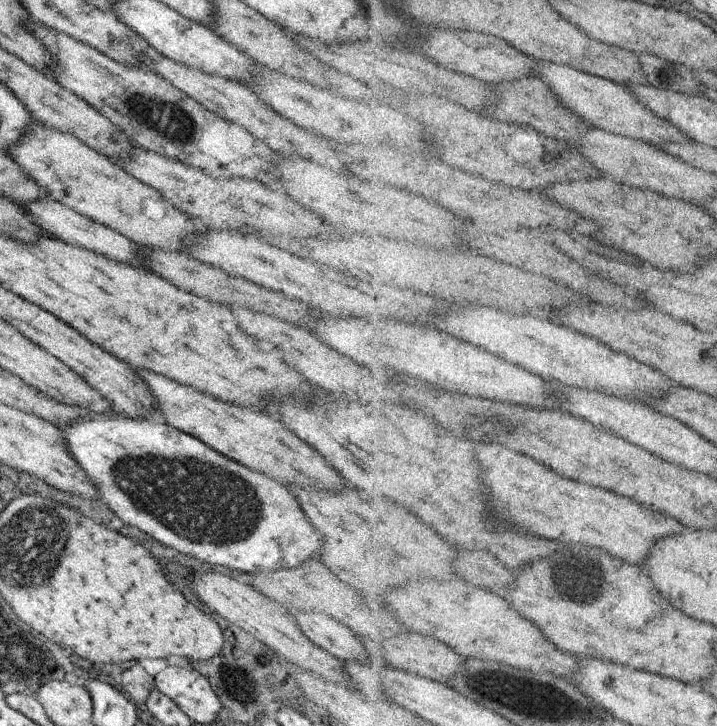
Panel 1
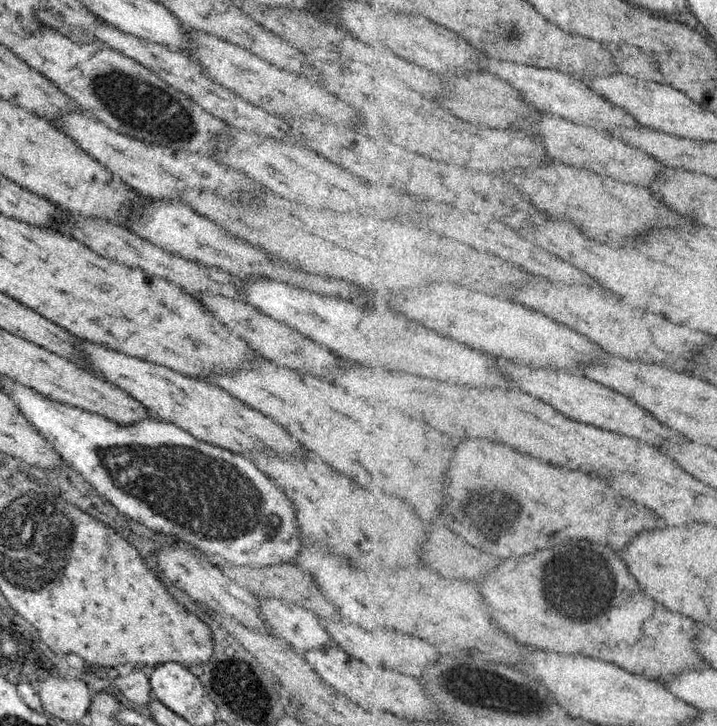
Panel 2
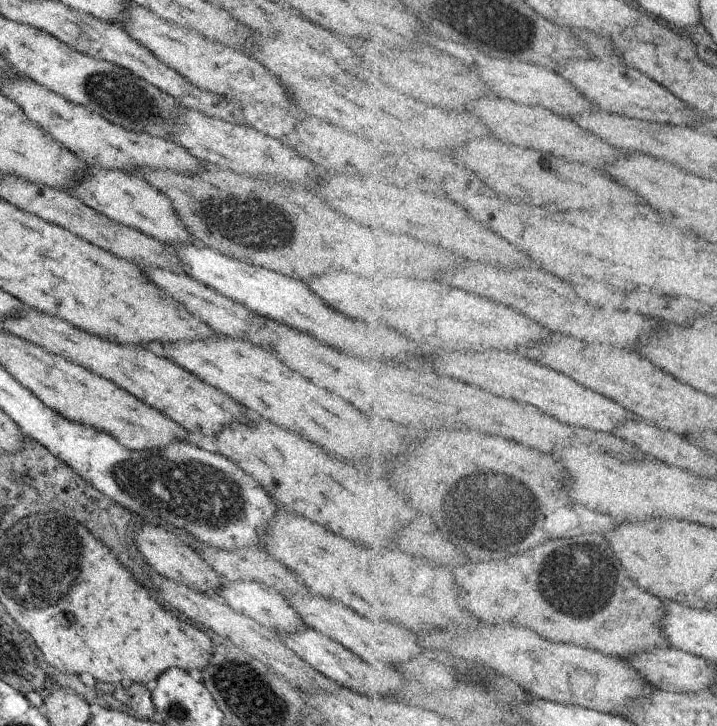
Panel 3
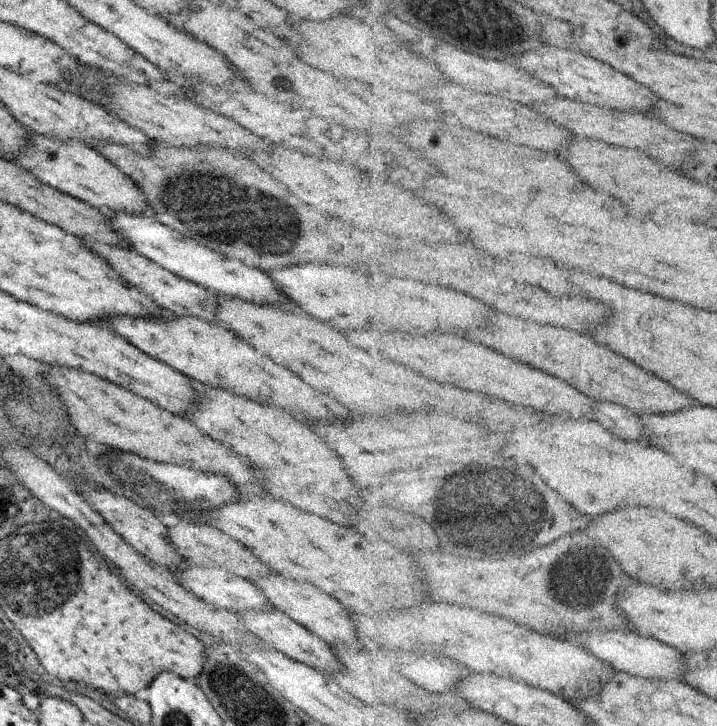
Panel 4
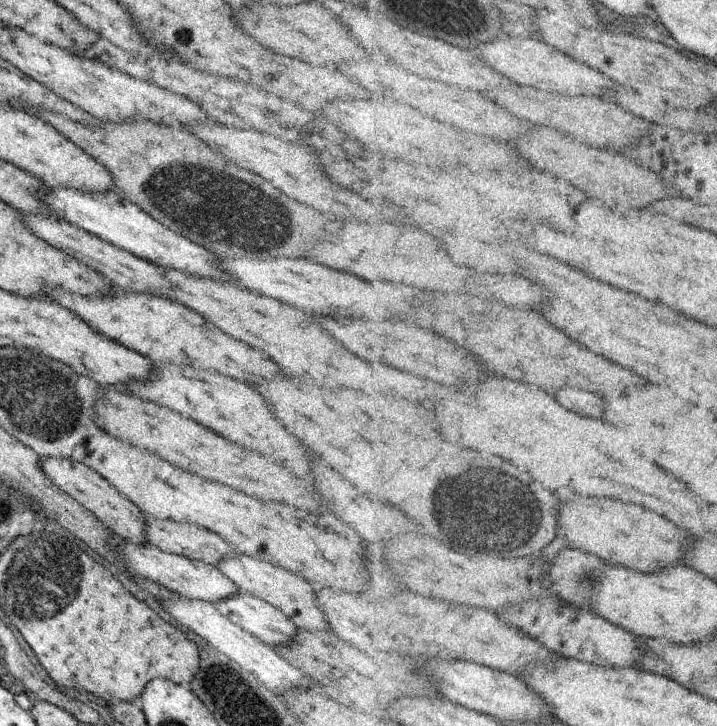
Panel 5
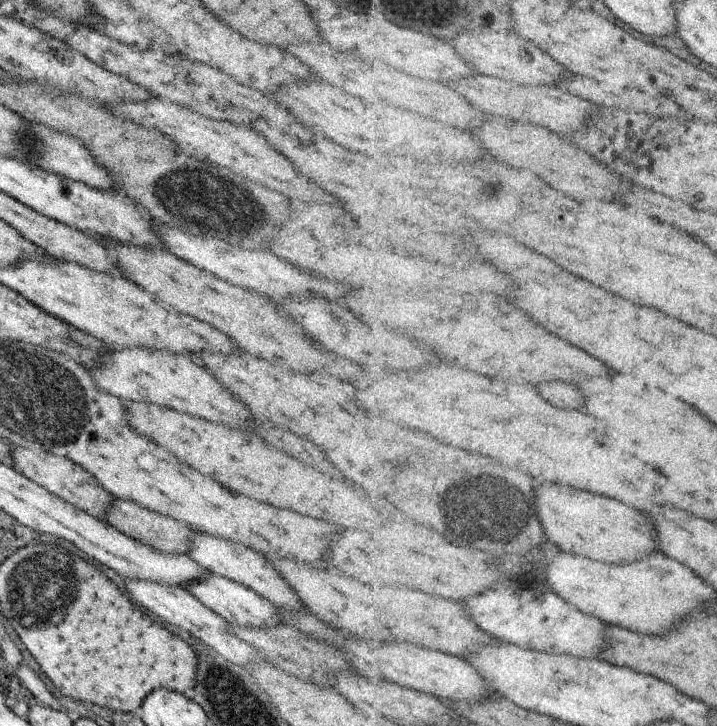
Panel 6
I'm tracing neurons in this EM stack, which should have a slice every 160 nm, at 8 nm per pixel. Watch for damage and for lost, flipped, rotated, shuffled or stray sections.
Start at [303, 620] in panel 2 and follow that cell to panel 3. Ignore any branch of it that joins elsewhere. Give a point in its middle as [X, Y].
[266, 606]

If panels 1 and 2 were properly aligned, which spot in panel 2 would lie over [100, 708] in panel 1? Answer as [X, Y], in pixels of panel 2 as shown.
[96, 701]

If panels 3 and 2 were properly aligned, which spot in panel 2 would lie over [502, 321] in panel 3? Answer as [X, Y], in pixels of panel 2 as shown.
[506, 318]

